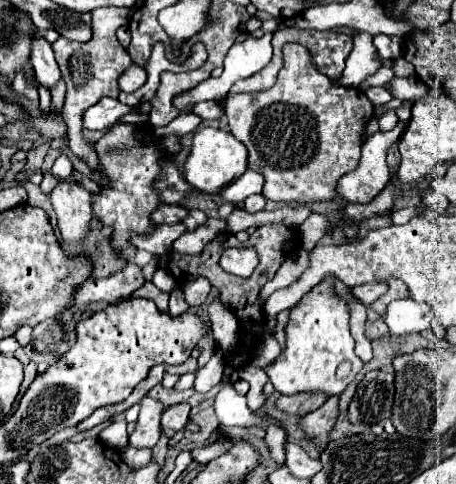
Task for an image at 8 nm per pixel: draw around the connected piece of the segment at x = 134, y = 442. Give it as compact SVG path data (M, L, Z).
M143 396L143 400L139 404L141 404L141 412L137 418L137 428L129 436L129 446L151 448L159 440L159 434L161 434L159 422L161 422L161 414L163 414L165 406L163 406L163 402L155 400L151 396Z

